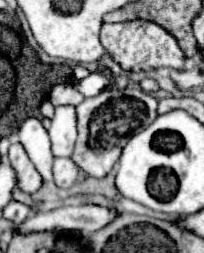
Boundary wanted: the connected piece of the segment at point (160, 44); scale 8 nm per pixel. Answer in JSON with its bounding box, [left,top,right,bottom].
[101,21,185,71]

